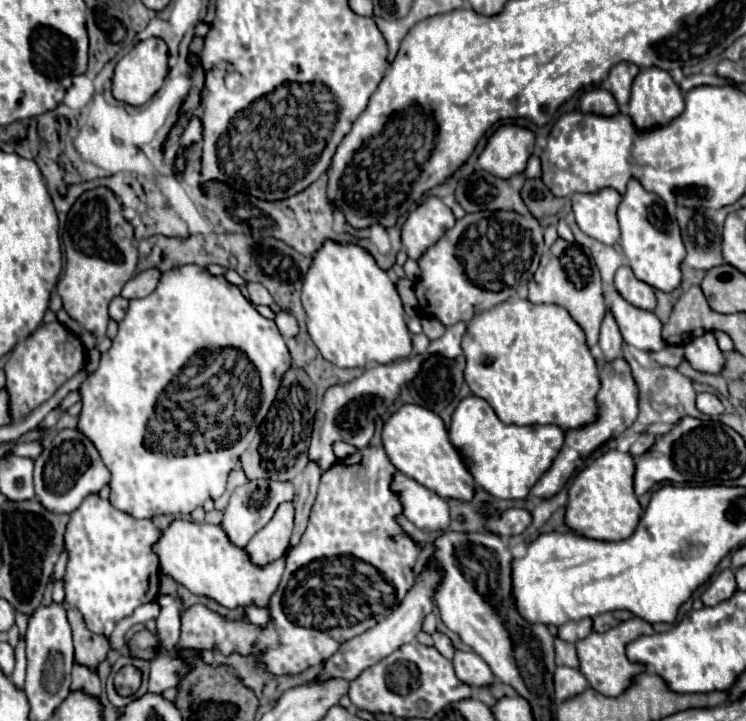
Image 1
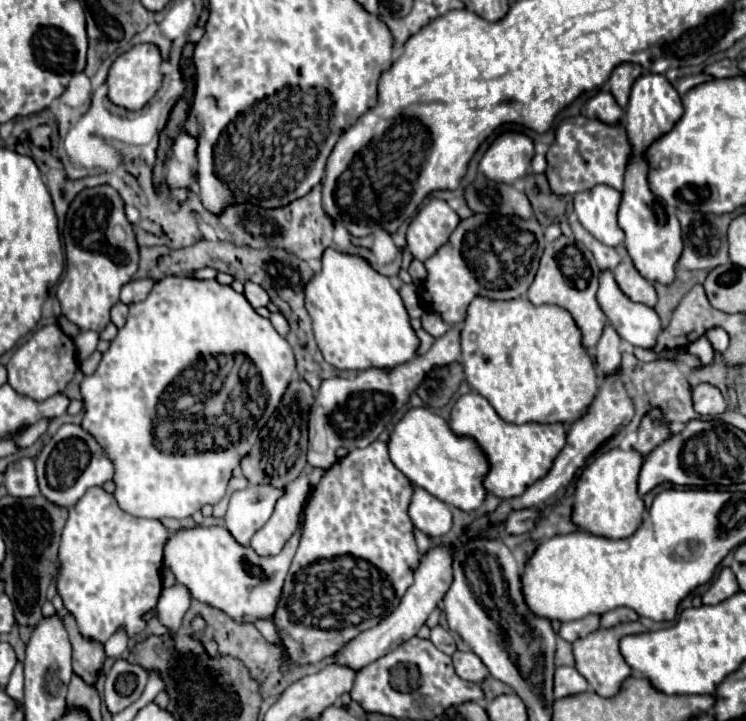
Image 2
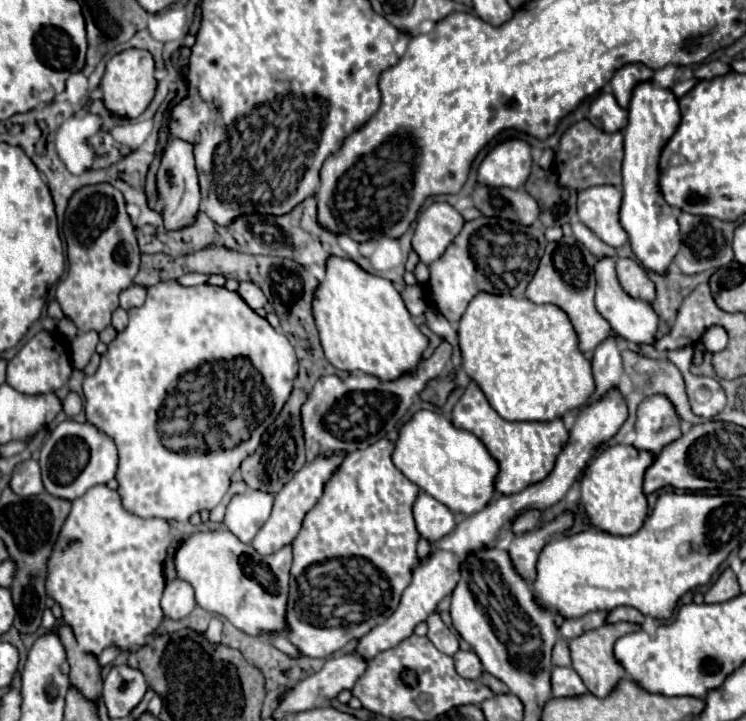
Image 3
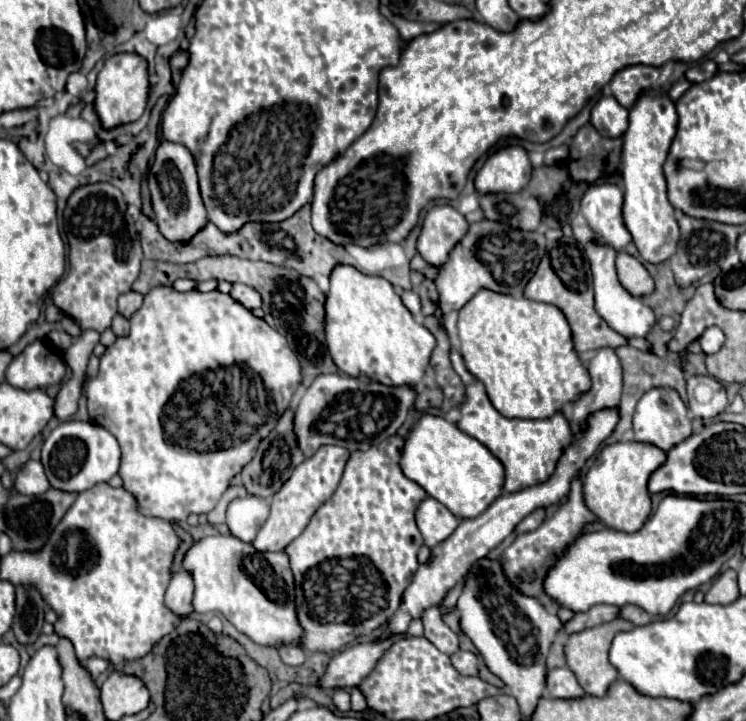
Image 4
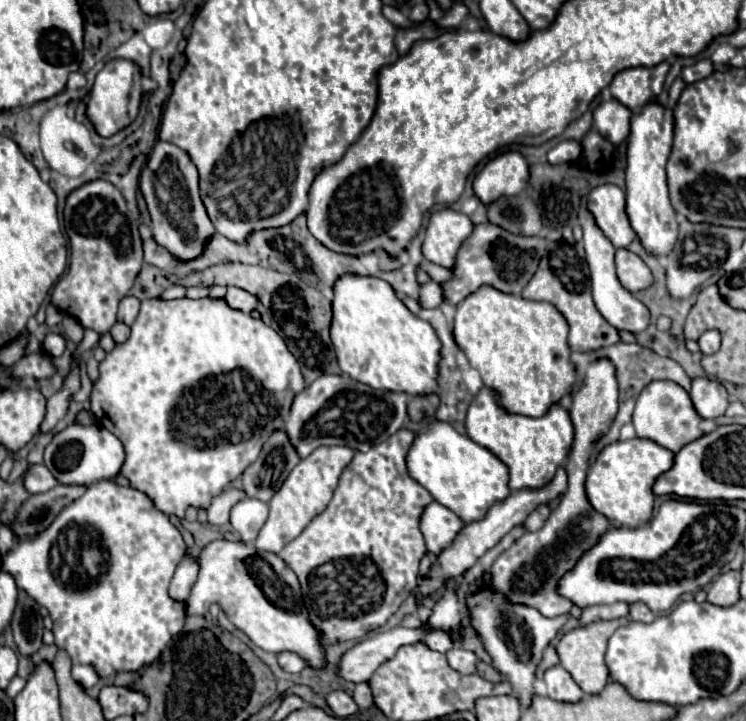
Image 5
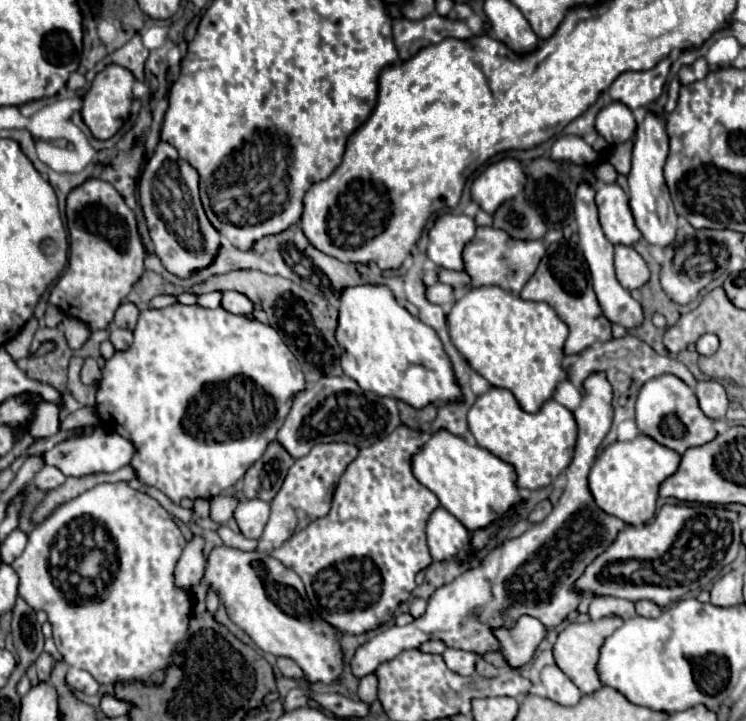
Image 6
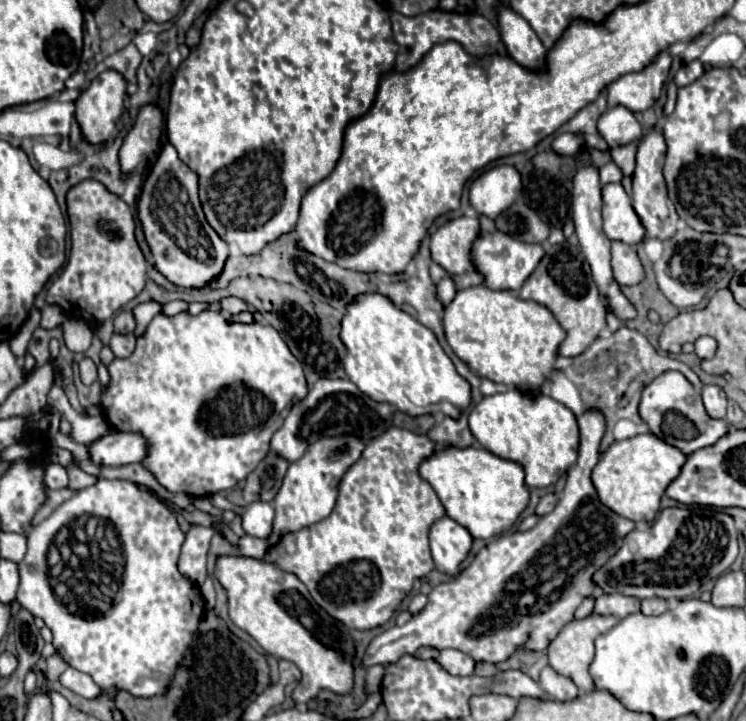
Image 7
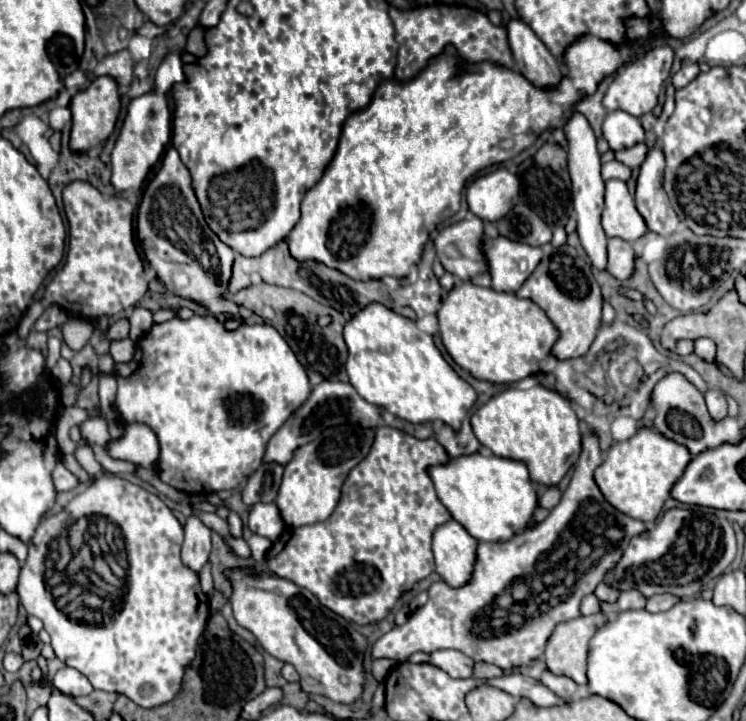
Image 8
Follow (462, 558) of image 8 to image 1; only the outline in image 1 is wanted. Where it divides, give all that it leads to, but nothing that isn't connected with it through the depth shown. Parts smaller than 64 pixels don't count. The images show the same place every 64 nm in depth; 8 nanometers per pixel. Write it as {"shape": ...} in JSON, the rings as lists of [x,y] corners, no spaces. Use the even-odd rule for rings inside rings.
{"shape":[[[394,472],[392,492],[398,496],[402,504],[404,516],[422,530],[446,530],[450,522],[448,504],[442,496],[436,496],[436,492],[424,488],[416,480],[404,476],[402,472]]]}

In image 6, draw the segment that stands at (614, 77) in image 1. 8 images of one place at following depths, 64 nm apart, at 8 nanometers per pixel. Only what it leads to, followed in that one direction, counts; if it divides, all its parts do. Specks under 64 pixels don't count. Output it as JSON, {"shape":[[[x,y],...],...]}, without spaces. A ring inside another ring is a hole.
{"shape":[[[664,58],[652,70],[622,72],[608,90],[610,98],[626,104],[630,110],[648,106],[662,94],[668,70],[670,70],[670,60]]]}

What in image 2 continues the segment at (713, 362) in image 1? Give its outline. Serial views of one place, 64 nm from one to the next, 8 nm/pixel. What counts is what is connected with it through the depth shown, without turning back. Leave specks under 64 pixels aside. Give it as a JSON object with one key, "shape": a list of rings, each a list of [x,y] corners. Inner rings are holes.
{"shape":[[[700,336],[696,342],[688,344],[686,350],[688,350],[690,354],[698,356],[704,366],[712,364],[712,360],[714,360],[714,348],[712,348],[712,344],[708,344],[708,338],[706,338],[706,336]]]}

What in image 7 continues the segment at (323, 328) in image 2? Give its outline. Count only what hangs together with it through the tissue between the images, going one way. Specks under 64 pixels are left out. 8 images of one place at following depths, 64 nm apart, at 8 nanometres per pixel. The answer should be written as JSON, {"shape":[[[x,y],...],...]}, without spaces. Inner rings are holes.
{"shape":[[[356,296],[356,300],[346,306],[340,340],[348,348],[344,358],[348,378],[372,400],[388,402],[410,416],[442,412],[458,418],[468,408],[470,384],[458,376],[434,332],[394,306],[388,296]]]}

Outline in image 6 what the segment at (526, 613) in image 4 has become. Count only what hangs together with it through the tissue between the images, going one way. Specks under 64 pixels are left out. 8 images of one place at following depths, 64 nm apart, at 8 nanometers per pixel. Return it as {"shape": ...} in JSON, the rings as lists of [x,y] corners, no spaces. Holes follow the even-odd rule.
{"shape":[[[520,616],[512,628],[494,628],[492,634],[500,644],[500,654],[506,664],[520,670],[532,660],[542,640],[548,636],[548,628],[534,616]]]}

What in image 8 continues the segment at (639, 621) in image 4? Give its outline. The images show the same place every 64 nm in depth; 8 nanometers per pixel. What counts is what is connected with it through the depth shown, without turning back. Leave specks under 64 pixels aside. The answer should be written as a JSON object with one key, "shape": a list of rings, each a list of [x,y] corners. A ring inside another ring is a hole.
{"shape":[[[658,594],[658,596],[652,596],[652,598],[646,600],[646,610],[648,612],[664,612],[664,610],[670,610],[676,602],[678,602],[676,596]]]}

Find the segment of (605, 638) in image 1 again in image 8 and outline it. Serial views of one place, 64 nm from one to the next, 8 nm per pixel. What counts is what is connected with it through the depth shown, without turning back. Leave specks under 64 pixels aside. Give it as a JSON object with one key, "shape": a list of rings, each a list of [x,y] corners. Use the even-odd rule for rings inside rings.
{"shape":[[[598,612],[592,616],[578,616],[576,620],[562,622],[554,628],[546,646],[546,666],[558,676],[572,678],[578,686],[586,686],[586,658],[590,638],[600,624],[606,624],[608,616]]]}

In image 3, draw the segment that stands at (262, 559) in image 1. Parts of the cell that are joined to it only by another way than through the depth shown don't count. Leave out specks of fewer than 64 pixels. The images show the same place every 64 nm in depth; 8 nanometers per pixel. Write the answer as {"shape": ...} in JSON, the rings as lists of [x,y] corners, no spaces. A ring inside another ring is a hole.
{"shape":[[[336,452],[332,458],[316,458],[314,462],[306,464],[300,472],[296,472],[296,476],[284,484],[284,488],[276,494],[276,500],[274,500],[274,508],[272,508],[272,514],[268,518],[268,522],[260,528],[260,532],[256,534],[256,538],[252,540],[252,546],[260,552],[260,554],[274,554],[278,552],[282,546],[290,544],[296,534],[300,532],[300,526],[302,526],[302,518],[304,514],[316,504],[316,500],[322,496],[322,488],[324,488],[324,482],[330,478],[330,474],[340,466],[340,462],[344,460],[344,452]]]}

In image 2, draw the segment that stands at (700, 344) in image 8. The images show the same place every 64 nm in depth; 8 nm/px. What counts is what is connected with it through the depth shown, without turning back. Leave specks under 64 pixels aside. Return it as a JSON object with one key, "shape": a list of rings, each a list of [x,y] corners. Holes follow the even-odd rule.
{"shape":[[[712,328],[712,330],[706,332],[706,336],[712,342],[712,346],[714,346],[716,352],[726,352],[726,348],[730,344],[730,338],[728,338],[728,334],[722,328]]]}

